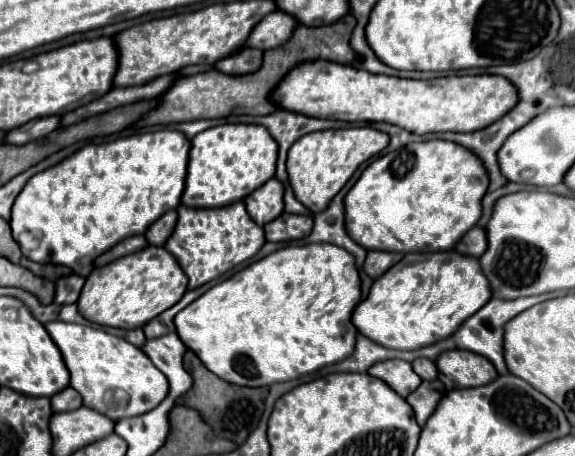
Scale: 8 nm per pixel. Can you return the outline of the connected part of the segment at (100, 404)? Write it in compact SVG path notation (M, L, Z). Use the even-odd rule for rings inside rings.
M51 321L45 325L55 345L61 349L65 365L71 373L71 387L83 397L83 405L95 409L115 421L123 417L143 415L155 409L169 393L167 377L151 363L151 359L129 341L77 323Z

